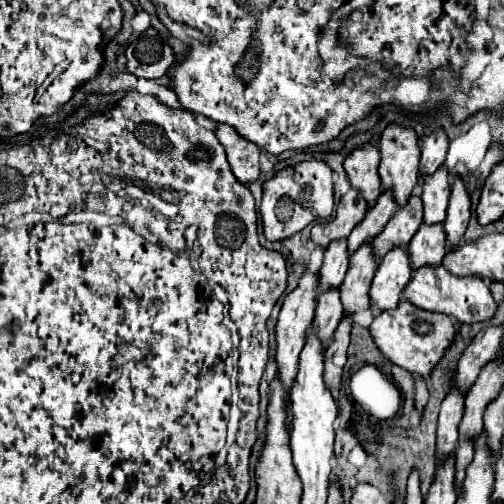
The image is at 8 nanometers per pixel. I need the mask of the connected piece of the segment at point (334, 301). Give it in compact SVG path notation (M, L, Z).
M330 288L318 296L314 326L322 334L322 342L330 344L330 334L334 326L338 326L338 318L342 318L342 302L340 302L340 288Z

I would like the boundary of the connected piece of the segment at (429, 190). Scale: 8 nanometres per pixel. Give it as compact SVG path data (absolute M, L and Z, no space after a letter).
M442 164L434 174L422 176L422 180L424 180L424 192L422 192L424 222L426 224L444 222L448 198L450 198L450 172L448 172L448 168Z

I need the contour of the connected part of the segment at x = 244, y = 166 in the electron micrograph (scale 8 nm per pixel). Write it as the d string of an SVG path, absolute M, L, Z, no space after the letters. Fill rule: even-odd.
M216 124L214 134L220 140L220 144L226 148L228 162L230 162L234 176L242 184L256 180L260 174L260 164L258 164L260 148L254 142L240 136L238 132L234 132L234 128L226 124Z

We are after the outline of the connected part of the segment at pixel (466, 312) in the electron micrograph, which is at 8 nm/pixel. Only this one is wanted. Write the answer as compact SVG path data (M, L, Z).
M422 266L422 268L414 270L410 282L404 288L404 298L410 300L414 306L420 306L422 310L448 314L462 324L490 320L496 312L496 302L494 302L488 282L484 278L478 278L478 276L476 278L474 276L458 278L442 266Z

